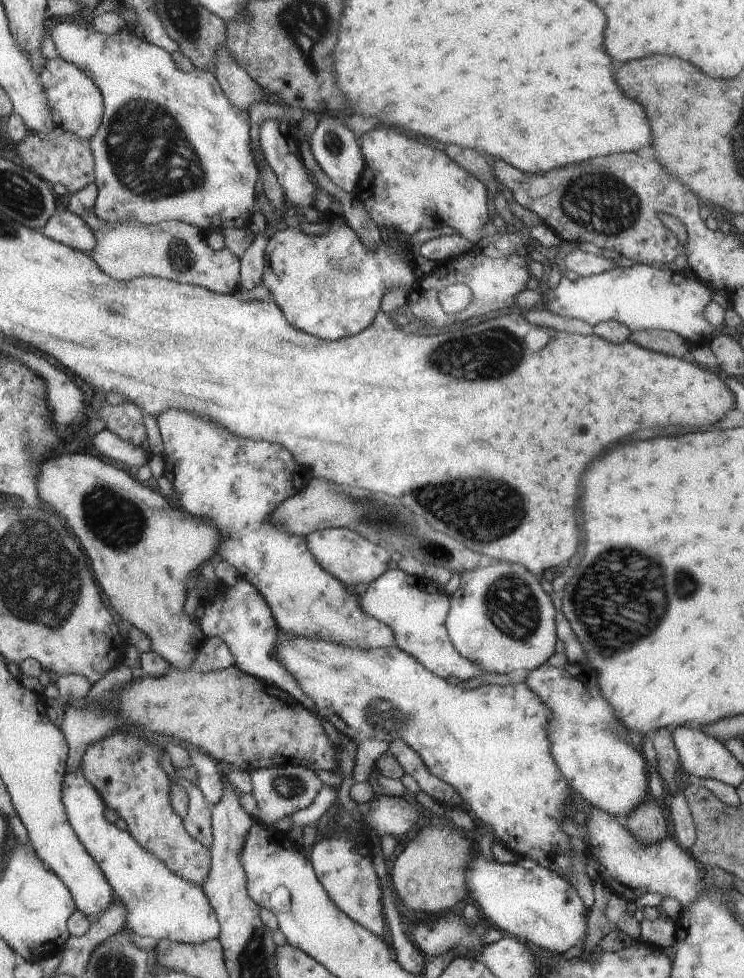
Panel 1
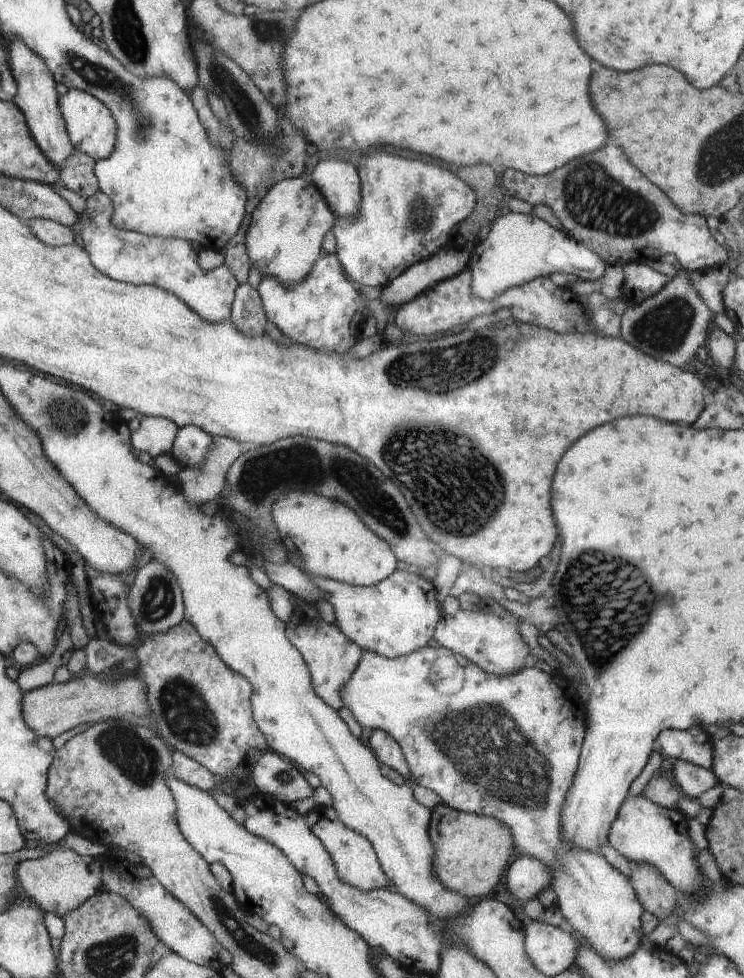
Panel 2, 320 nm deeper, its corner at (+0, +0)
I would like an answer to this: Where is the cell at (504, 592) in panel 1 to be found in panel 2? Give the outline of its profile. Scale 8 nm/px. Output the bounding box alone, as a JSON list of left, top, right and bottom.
[433,604,530,676]

